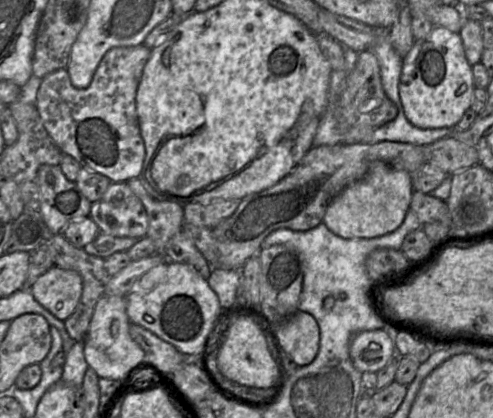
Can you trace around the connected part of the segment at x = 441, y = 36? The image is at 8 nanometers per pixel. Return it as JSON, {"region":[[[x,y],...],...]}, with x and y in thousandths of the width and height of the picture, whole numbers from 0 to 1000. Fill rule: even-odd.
{"region":[[[878,65],[860,93],[840,98],[824,136],[817,139],[809,199],[809,230],[826,287],[850,309],[919,309],[953,261],[961,230],[957,158],[943,136],[937,93],[929,79],[901,65]]]}

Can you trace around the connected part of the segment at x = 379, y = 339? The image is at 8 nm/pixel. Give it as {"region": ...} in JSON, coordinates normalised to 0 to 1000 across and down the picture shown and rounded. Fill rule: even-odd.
{"region":[[[779,787],[734,792],[716,806],[708,842],[714,868],[724,885],[732,892],[765,892],[805,847],[801,806],[793,806]]]}

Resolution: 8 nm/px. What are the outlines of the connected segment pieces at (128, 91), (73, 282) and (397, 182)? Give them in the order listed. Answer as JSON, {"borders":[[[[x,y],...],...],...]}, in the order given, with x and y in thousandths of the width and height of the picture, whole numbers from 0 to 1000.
{"borders":[[[[290,103],[284,108],[264,110],[264,112],[231,112],[223,117],[207,139],[205,148],[201,151],[189,179],[189,189],[183,203],[176,211],[172,213],[152,211],[144,199],[136,165],[128,163],[93,179],[85,189],[85,199],[75,222],[73,258],[87,289],[91,309],[95,311],[97,321],[112,340],[112,344],[118,349],[118,354],[124,359],[124,364],[146,373],[152,383],[156,383],[164,392],[166,400],[219,423],[225,435],[256,438],[264,428],[282,426],[290,404],[290,390],[296,364],[278,278],[276,225],[290,177],[292,160],[304,136],[306,117],[308,115],[300,115],[294,108],[290,108]]],[[[108,636],[81,658],[59,694],[79,727],[130,768],[154,739],[166,706],[168,675],[158,651]]],[[[763,385],[742,416],[698,450],[663,495],[655,536],[698,572],[763,569],[801,553],[832,500],[838,462],[836,421],[811,402]]]]}

